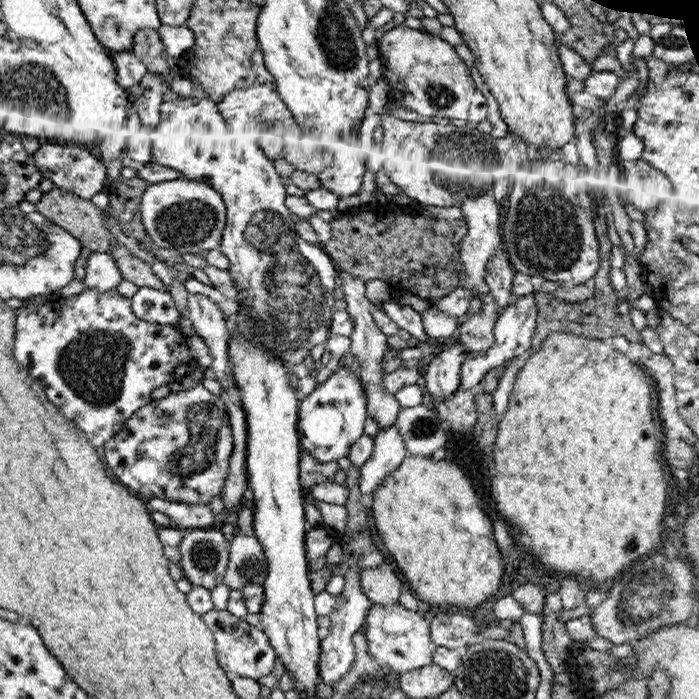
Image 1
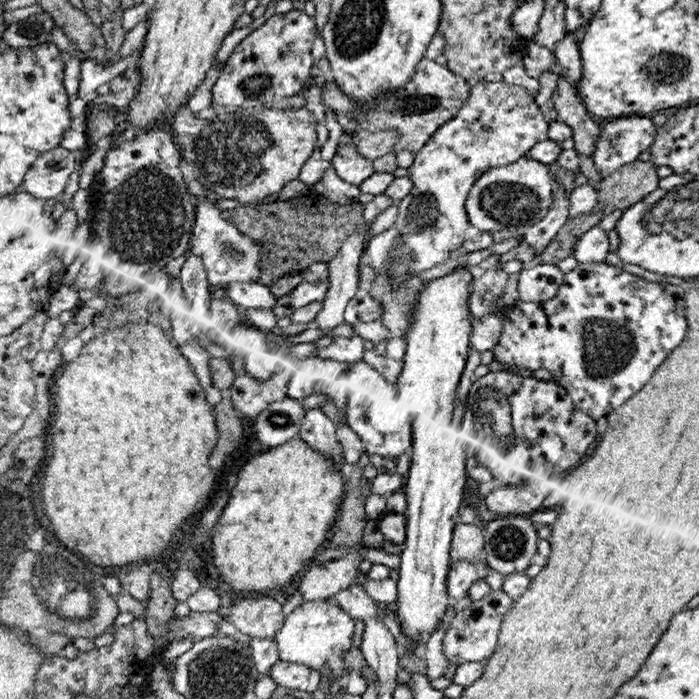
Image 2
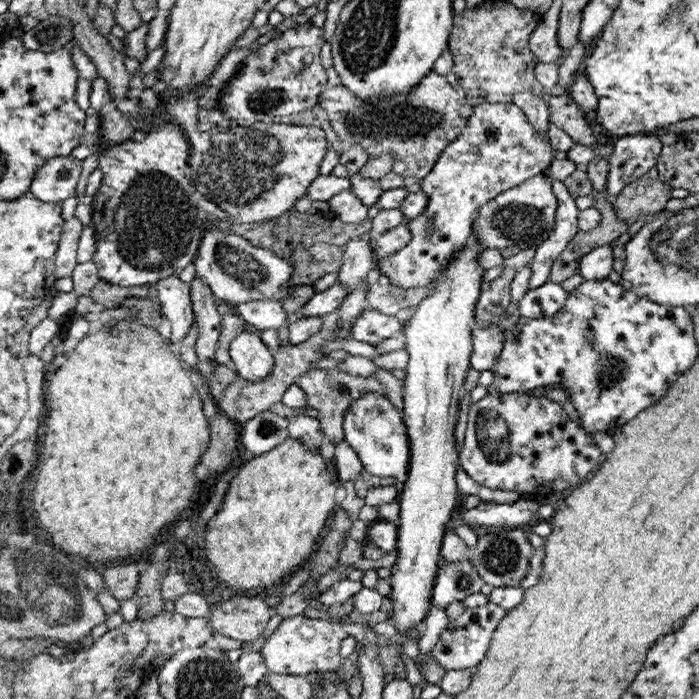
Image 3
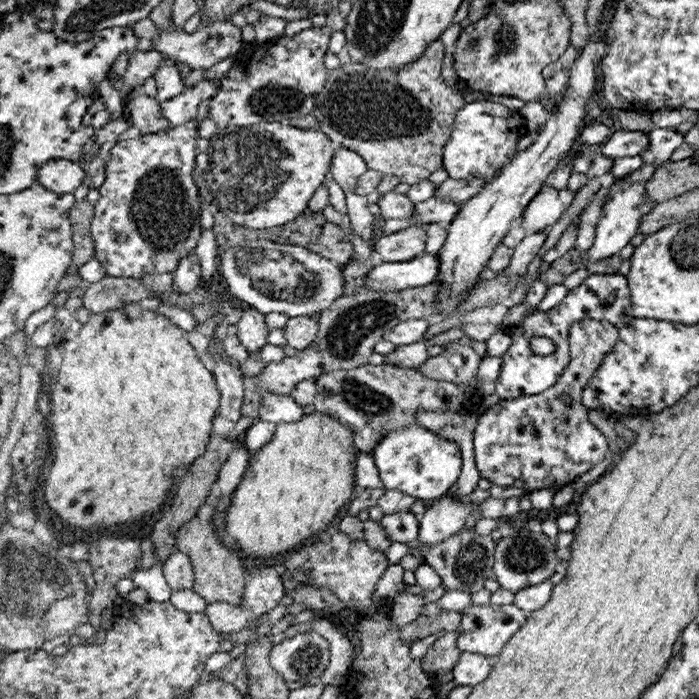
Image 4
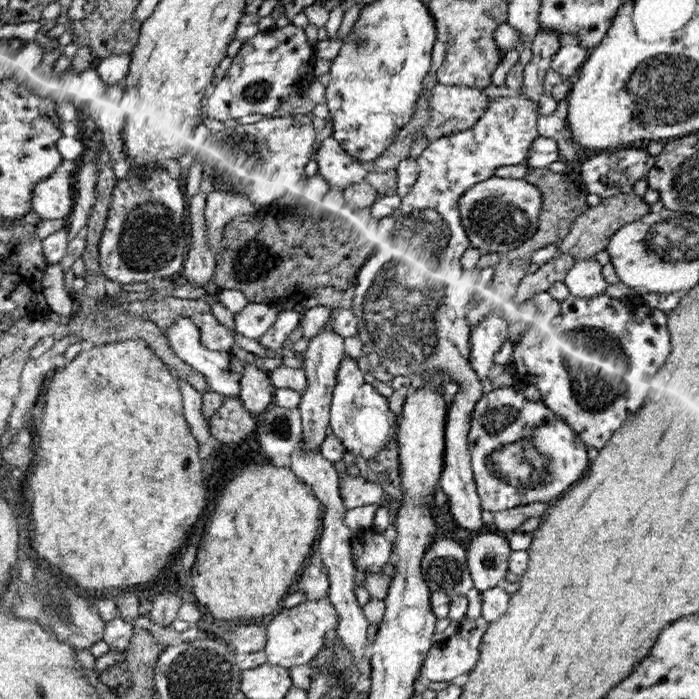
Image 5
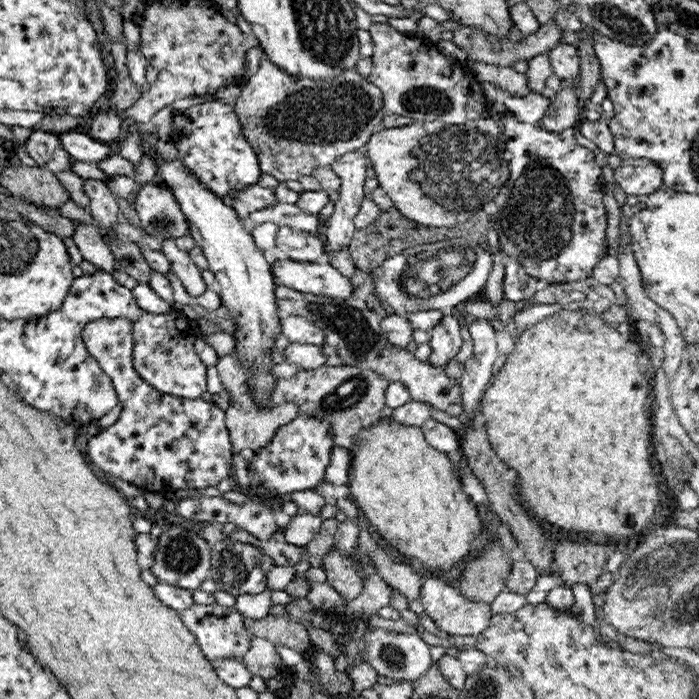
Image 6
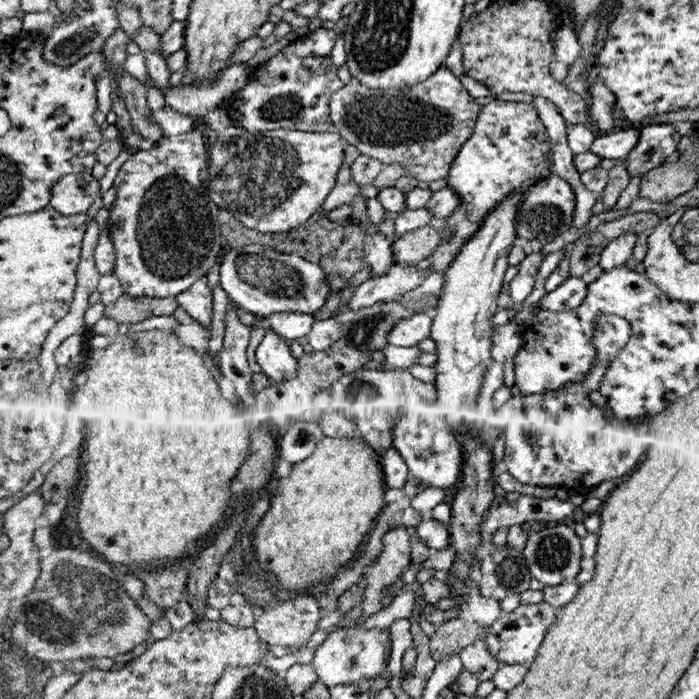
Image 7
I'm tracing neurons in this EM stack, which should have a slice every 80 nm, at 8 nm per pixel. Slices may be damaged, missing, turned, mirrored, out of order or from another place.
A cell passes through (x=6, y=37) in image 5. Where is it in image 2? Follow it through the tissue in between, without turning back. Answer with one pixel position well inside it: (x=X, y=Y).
(x=33, y=32)

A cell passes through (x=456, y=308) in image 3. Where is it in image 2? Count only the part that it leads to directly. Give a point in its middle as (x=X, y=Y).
(x=437, y=345)

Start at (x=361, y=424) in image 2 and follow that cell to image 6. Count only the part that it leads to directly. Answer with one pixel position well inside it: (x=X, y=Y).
(x=297, y=459)

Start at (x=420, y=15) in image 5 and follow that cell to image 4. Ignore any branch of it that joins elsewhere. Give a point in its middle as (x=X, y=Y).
(x=414, y=0)

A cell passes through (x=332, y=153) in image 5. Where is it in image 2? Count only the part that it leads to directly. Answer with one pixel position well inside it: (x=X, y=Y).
(x=351, y=166)

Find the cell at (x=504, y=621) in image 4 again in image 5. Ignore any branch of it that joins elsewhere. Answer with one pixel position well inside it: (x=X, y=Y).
(x=454, y=653)

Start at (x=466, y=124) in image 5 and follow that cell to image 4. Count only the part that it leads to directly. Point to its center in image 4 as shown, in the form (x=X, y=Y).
(x=400, y=119)

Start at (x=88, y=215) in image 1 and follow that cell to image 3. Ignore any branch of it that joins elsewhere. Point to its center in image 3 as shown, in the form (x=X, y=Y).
(x=647, y=196)

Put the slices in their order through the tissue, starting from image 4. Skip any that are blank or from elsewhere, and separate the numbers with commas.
4, 6, 7, 3, 2, 1, 5

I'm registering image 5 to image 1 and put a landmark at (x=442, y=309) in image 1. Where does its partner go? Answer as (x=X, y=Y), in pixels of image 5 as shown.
(x=256, y=311)

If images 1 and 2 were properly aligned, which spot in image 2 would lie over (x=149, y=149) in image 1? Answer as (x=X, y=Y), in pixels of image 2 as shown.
(x=539, y=131)

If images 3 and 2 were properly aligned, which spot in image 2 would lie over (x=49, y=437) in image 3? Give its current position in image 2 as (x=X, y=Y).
(x=60, y=434)

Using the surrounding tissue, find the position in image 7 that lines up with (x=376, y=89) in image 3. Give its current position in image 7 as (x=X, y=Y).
(x=388, y=92)

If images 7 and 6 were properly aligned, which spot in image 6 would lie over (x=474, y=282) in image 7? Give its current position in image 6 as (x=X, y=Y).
(x=244, y=283)

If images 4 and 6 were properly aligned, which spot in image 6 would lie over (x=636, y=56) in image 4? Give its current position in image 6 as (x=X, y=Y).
(x=62, y=56)

